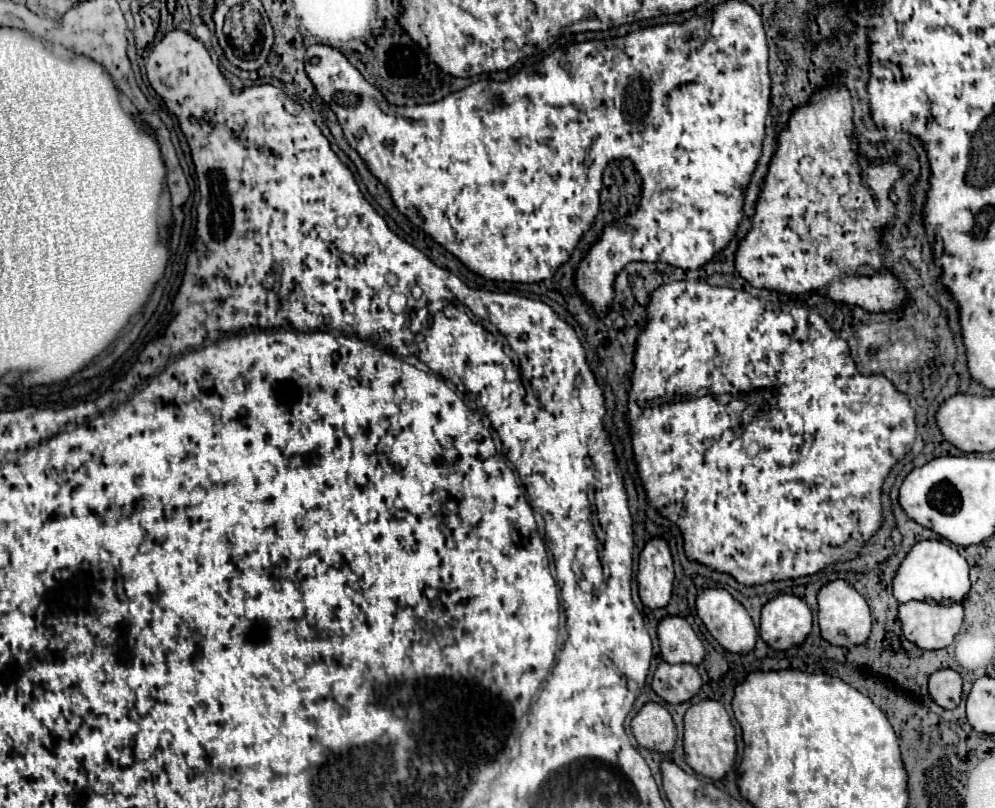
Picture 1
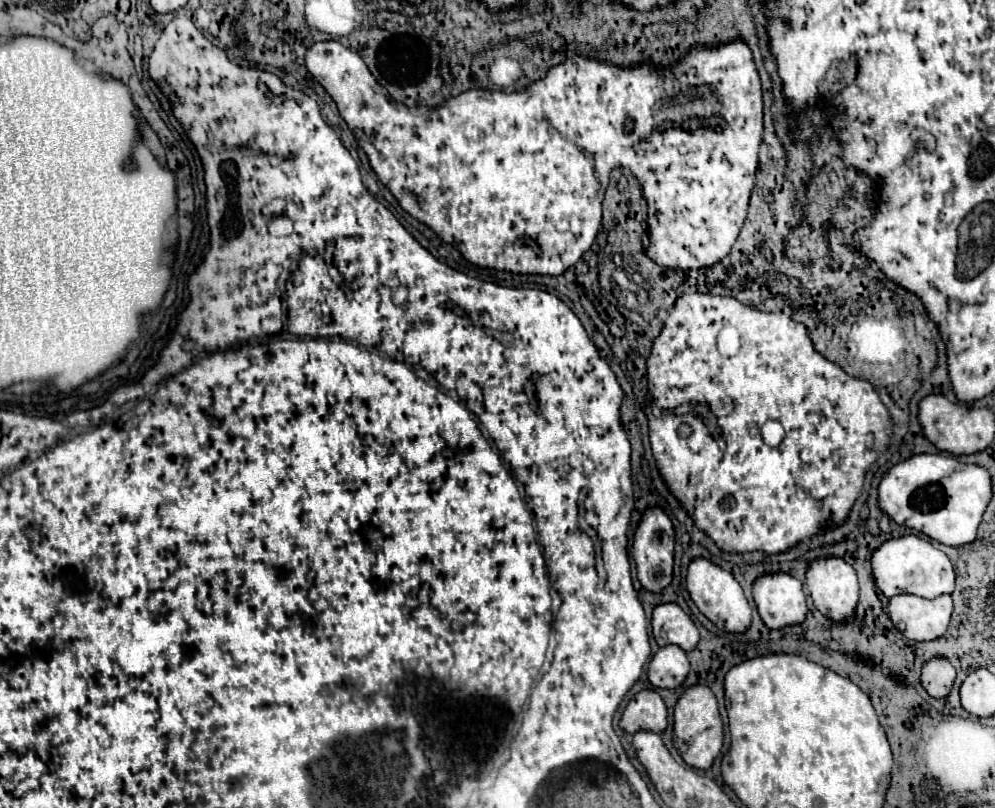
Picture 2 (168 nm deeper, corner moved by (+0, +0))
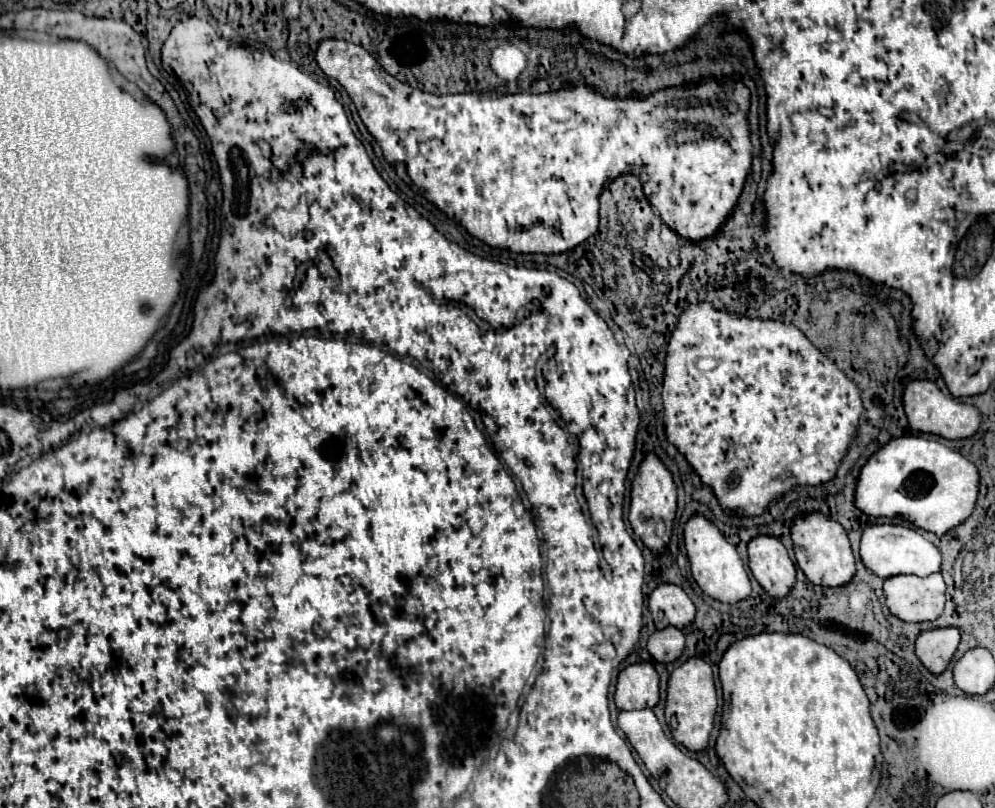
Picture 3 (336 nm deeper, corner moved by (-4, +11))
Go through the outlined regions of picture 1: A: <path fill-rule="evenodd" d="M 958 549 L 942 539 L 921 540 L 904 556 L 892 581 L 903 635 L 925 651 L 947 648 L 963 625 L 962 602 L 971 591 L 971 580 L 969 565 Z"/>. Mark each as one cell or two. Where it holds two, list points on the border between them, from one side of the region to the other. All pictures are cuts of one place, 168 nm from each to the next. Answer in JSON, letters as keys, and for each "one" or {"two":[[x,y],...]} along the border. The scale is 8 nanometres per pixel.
{"A":{"two":[[900,603],[911,599],[943,604],[961,603]]}}

